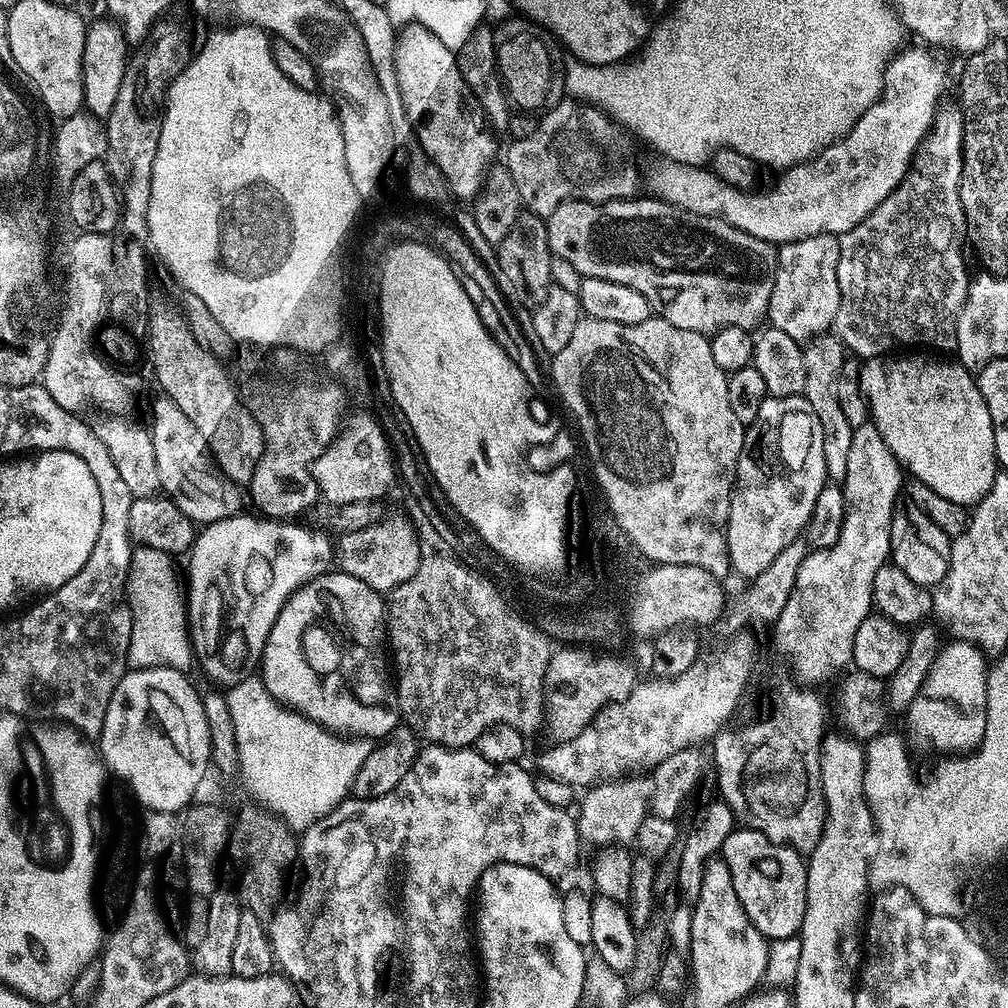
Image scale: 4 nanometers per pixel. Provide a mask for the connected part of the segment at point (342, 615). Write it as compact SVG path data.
M336 570L304 585L288 600L270 630L270 638L266 638L258 670L276 700L311 717L324 728L352 738L387 738L402 717L396 685L390 675L390 660L385 649L384 652L380 649L380 639L385 636L385 597L366 586L366 582L358 582L358 578Z

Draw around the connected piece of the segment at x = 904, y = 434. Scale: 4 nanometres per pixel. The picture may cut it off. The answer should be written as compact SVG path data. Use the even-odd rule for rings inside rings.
M887 354L883 356L870 357L863 361L860 370L860 386L863 389L864 397L868 403L868 411L870 413L871 423L878 430L878 434L882 434L882 438L886 442L886 446L890 446L890 450L896 455L897 460L900 461L901 465L906 469L907 475L913 480L920 480L926 486L930 486L930 490L934 490L934 494L942 494L942 498L950 498L950 502L958 502L965 506L975 506L980 503L980 500L989 492L994 486L994 478L998 471L998 465L996 463L996 447L994 446L994 426L990 422L990 410L986 406L986 402L982 398L980 393L980 386L977 377L973 373L969 372L967 368L960 365L959 359L951 358L952 360L939 360L941 358L936 354L928 354L932 356L896 356L900 354Z

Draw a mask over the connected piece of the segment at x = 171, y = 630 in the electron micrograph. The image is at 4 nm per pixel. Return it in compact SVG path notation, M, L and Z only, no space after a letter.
M143 546L132 549L127 590L128 604L132 607L132 637L128 647L128 662L132 668L173 668L187 673L188 667L194 664L190 608L172 560L173 557L162 550Z

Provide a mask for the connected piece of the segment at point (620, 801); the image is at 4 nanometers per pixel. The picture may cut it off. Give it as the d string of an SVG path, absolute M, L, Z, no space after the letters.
M628 774L624 776L623 778L611 778L608 780L605 780L599 784L593 784L591 787L587 789L583 793L582 799L579 801L580 804L580 816L579 812L578 815L575 817L575 822L576 822L576 829L580 831L580 839L583 841L585 845L588 844L624 844L627 842L632 842L635 841L636 835L638 834L638 830L642 826L642 822L644 821L644 817L649 815L650 812L650 801L652 798L652 781L651 779L645 778L643 780L642 777L640 777L640 774Z

